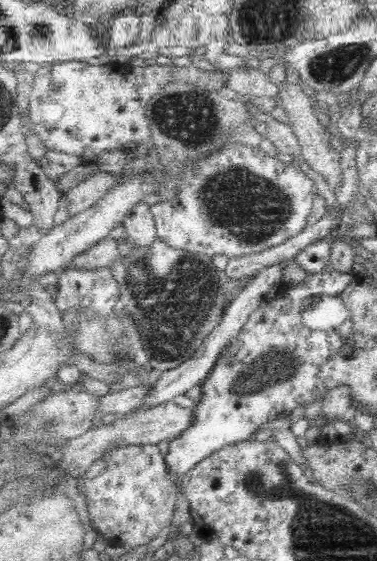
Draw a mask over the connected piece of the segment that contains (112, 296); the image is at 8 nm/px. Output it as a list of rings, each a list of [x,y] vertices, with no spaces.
[[[108,267],[93,270],[67,268],[59,271],[58,293],[55,304],[64,317],[77,308],[97,311],[108,315],[119,296],[117,281]]]

